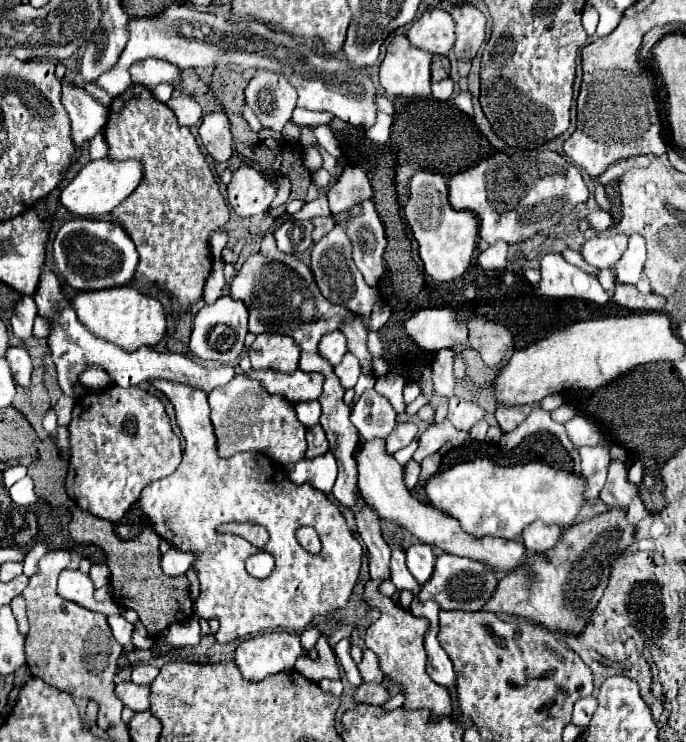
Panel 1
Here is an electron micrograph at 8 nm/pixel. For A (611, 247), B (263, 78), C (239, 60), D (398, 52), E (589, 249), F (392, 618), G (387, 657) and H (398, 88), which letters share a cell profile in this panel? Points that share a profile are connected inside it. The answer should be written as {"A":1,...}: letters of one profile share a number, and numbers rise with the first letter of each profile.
{"A":1,"B":2,"C":3,"D":4,"E":1,"F":5,"G":5,"H":4}

